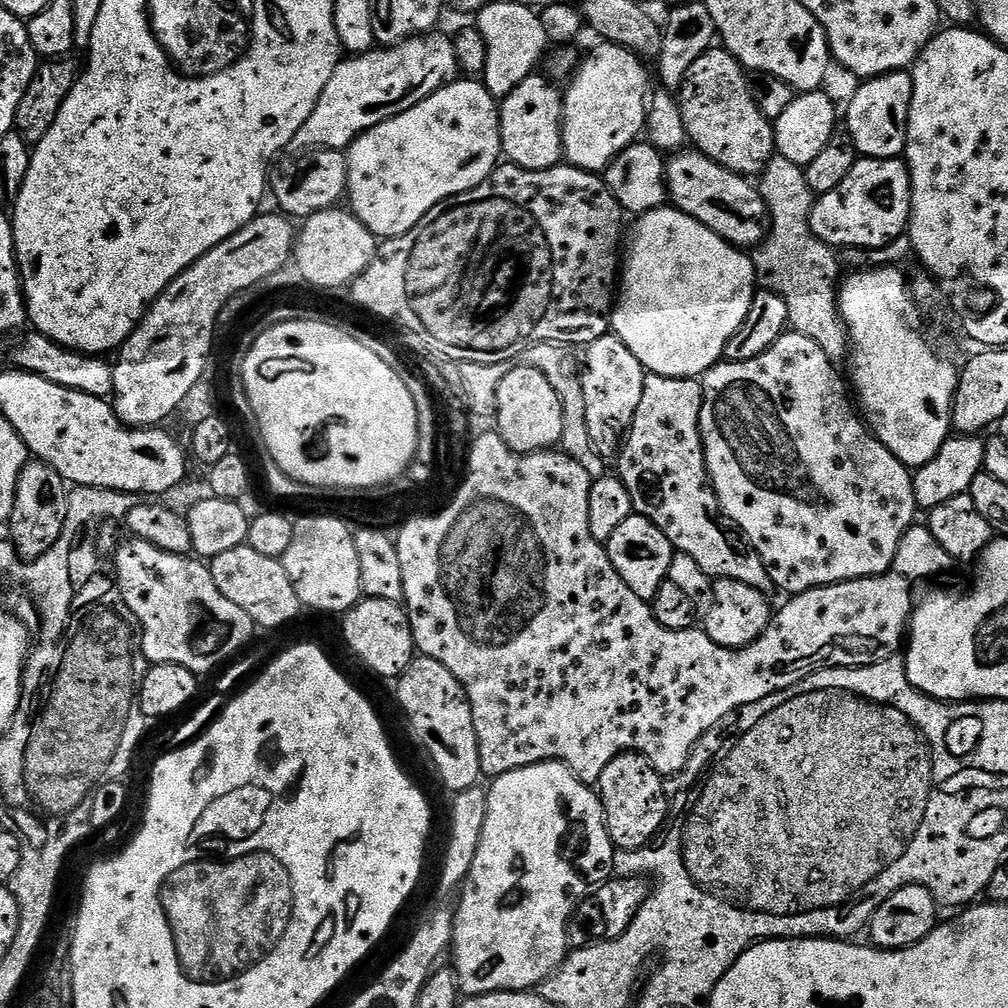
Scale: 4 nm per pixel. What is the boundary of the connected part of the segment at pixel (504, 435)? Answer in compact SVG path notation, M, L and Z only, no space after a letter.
M509 367L506 378L502 378L502 382L498 386L498 402L494 413L495 431L499 432L502 442L506 442L506 446L510 446L510 450L515 452L547 452L555 449L560 444L564 425L562 402L554 390L554 386L550 386L546 374L542 374L536 368L519 367Z

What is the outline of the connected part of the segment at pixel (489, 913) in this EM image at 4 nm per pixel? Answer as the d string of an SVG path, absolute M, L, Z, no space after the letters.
M547 760L541 764L535 764L534 766L526 766L522 770L510 770L510 774L502 774L495 777L491 781L492 785L487 785L486 791L488 794L488 805L486 806L486 826L482 826L482 838L478 842L478 850L474 854L474 862L470 866L468 876L464 879L462 887L459 889L458 897L460 896L460 905L454 908L454 919L452 922L452 942L450 945L450 957L452 956L451 963L454 965L454 971L456 974L456 984L460 987L461 993L465 997L469 996L485 996L491 992L526 992L535 989L537 986L544 983L553 972L559 968L560 963L564 961L565 956L570 951L570 945L568 945L568 919L572 916L572 911L577 911L578 905L589 895L590 887L588 888L588 880L592 883L592 886L599 885L601 882L609 879L613 875L614 865L616 863L617 849L612 846L612 839L610 834L606 830L606 822L604 821L604 807L600 804L600 797L589 785L584 784L579 780L573 772L568 769L565 764L560 764L556 760Z

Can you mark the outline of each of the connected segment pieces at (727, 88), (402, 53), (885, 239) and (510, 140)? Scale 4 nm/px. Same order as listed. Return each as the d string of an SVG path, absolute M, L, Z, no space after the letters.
M713 46L690 66L684 83L678 89L678 103L691 147L702 155L709 156L726 170L745 178L752 178L763 172L773 156L777 155L777 150L773 121L765 118L762 110L758 110L748 85L748 77L749 73L744 65L738 63L723 47Z
M425 34L412 36L397 44L377 46L368 52L349 55L341 59L339 66L330 74L330 82L326 82L326 90L322 90L322 98L318 98L318 106L306 118L302 130L294 134L291 147L296 150L315 150L317 148L334 148L346 150L366 130L418 106L430 94L434 94L439 88L446 87L457 79L460 67L454 54L454 46L449 37L436 36L437 34Z
M857 159L854 170L830 194L816 196L810 226L823 244L840 248L884 248L903 237L912 213L912 179L903 159Z
M533 74L514 90L510 90L508 96L499 101L500 109L500 146L507 163L517 164L519 168L525 168L531 172L557 167L564 155L564 102L561 89L547 75Z

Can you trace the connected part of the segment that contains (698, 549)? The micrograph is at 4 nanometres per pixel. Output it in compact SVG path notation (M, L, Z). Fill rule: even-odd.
M648 374L642 402L619 450L618 475L630 490L633 513L654 522L670 538L676 552L690 554L716 580L742 582L758 592L771 593L774 585L762 558L744 539L743 532L722 515L708 479L700 437L703 401L704 386L699 379Z

